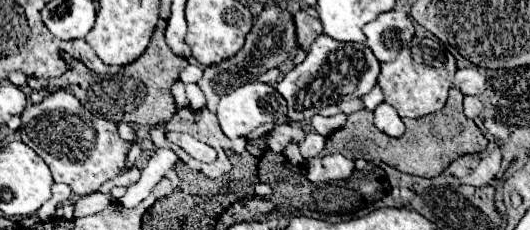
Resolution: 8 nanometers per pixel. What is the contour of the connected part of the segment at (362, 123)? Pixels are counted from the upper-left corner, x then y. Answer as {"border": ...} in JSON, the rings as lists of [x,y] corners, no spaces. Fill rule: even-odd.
{"border":[[[455,87],[449,89],[447,105],[441,111],[425,115],[421,119],[402,118],[405,133],[397,139],[381,133],[373,123],[373,113],[367,109],[347,115],[345,127],[327,137],[327,153],[341,153],[347,159],[365,159],[365,161],[383,161],[401,173],[417,177],[437,177],[443,169],[449,167],[461,155],[481,153],[487,147],[487,139],[481,129],[465,117],[463,113],[463,93]]]}

